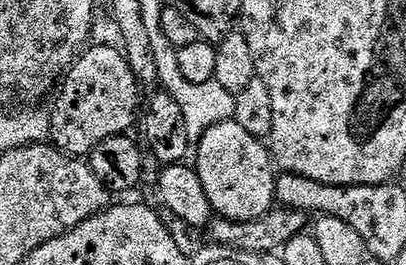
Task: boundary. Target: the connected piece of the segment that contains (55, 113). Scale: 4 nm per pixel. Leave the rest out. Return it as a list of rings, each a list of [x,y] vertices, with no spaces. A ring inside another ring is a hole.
[[[98,44],[90,48],[66,73],[50,100],[48,136],[57,147],[74,150],[77,144],[89,146],[104,137],[125,133],[140,104],[140,85],[116,47]],[[135,107],[135,108],[134,108]],[[51,136],[51,137],[50,137]]]

